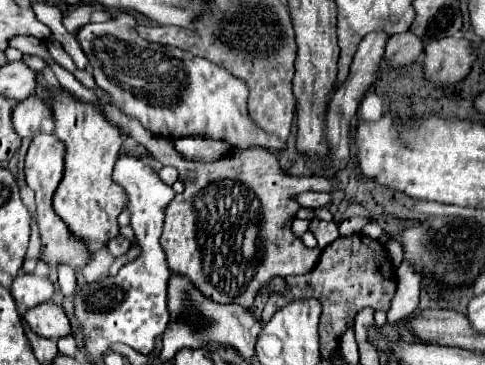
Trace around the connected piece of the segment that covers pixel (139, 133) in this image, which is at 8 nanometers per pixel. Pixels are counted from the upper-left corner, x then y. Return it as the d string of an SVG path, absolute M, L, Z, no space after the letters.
M47 40L47 48L59 66L97 94L99 106L113 126L143 144L161 164L177 168L179 180L185 184L185 192L167 204L161 234L161 246L173 272L189 278L195 288L213 302L251 308L261 288L267 286L273 276L307 274L307 270L313 270L321 250L309 250L293 236L291 222L301 208L293 198L295 194L309 190L331 192L337 184L335 180L323 176L287 176L279 168L277 158L263 148L247 148L217 162L187 162L183 154L175 150L171 140L151 136L139 122L127 118L121 110L115 110L115 106L107 102L107 94L95 86L93 74L89 70L79 70L59 42Z

